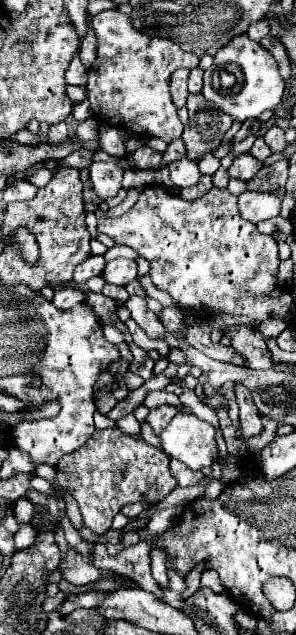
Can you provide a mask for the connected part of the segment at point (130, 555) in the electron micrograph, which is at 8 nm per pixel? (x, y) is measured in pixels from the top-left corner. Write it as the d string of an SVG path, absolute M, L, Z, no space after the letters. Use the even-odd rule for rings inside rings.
M138 542L130 548L124 548L116 556L110 556L106 552L104 544L94 544L92 564L98 568L114 570L120 576L134 580L136 586L152 592L156 598L162 600L162 590L150 574L150 546L148 546L148 542Z

